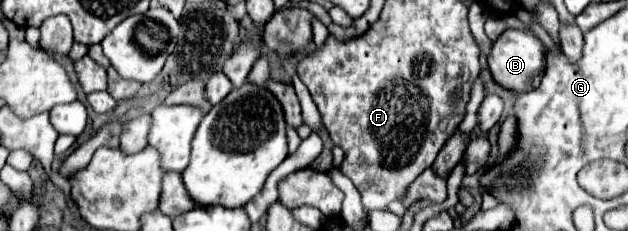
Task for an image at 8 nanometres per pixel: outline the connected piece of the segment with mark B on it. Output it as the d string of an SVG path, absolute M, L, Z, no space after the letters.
M507 29L495 43L489 55L489 69L497 83L515 93L531 91L541 83L545 69L545 45L543 41L529 29Z

